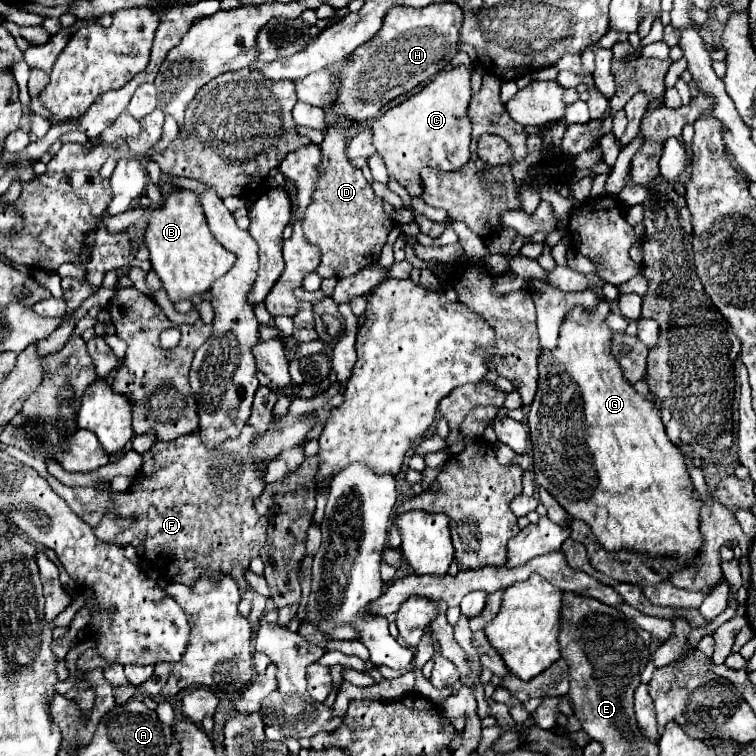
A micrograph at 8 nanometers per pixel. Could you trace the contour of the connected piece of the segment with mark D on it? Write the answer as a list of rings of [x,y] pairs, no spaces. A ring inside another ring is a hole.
[[[342,122],[328,126],[324,142],[320,144],[324,156],[324,180],[312,196],[312,204],[304,216],[304,236],[322,250],[322,262],[318,274],[322,278],[346,278],[354,276],[362,268],[376,264],[386,244],[386,236],[392,230],[392,220],[382,210],[382,198],[378,198],[366,182],[362,170],[354,168],[346,156],[348,130]]]

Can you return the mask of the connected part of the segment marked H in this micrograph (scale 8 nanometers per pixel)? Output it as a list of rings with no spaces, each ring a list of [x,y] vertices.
[[[442,2],[442,4],[430,4],[424,8],[410,8],[410,6],[396,6],[388,10],[388,16],[384,18],[382,28],[378,34],[368,40],[368,44],[362,44],[356,48],[352,60],[342,68],[340,74],[340,94],[334,104],[338,114],[348,116],[350,120],[366,120],[380,114],[380,108],[400,96],[410,92],[412,88],[420,86],[422,82],[428,82],[436,72],[450,68],[450,60],[458,52],[458,34],[462,28],[462,8],[454,2]]]

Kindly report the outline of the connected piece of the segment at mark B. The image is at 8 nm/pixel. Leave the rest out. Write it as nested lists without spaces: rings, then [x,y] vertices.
[[[190,190],[172,192],[164,204],[152,212],[148,230],[144,234],[144,244],[150,250],[152,268],[158,274],[172,304],[190,300],[196,294],[202,296],[236,262],[236,256],[222,248],[212,236],[204,218],[204,210],[200,208],[196,194]]]

